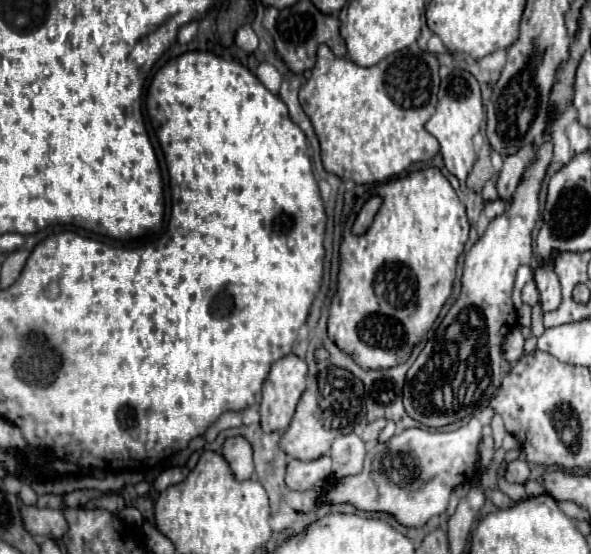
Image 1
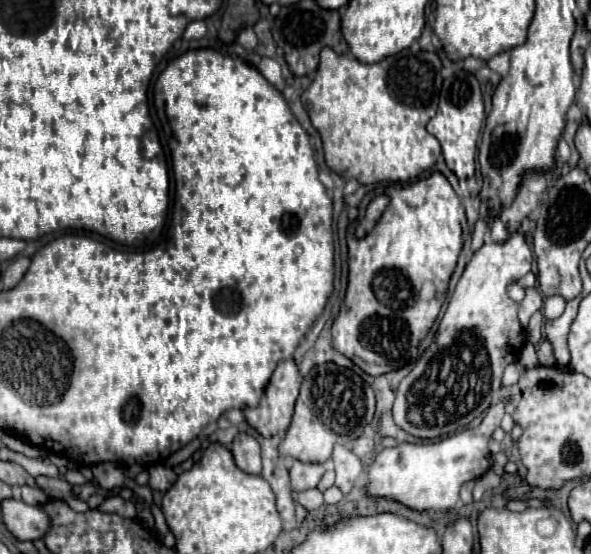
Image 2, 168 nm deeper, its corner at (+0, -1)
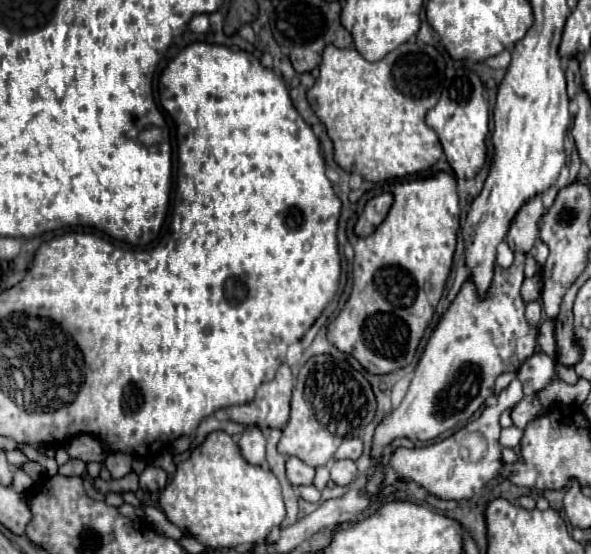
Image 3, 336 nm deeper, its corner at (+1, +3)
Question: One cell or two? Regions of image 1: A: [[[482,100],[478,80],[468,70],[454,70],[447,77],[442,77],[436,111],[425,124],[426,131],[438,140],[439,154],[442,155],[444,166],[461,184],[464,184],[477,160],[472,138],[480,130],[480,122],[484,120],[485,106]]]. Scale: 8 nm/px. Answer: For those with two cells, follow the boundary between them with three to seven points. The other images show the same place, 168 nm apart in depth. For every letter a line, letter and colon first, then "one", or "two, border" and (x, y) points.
A: one

